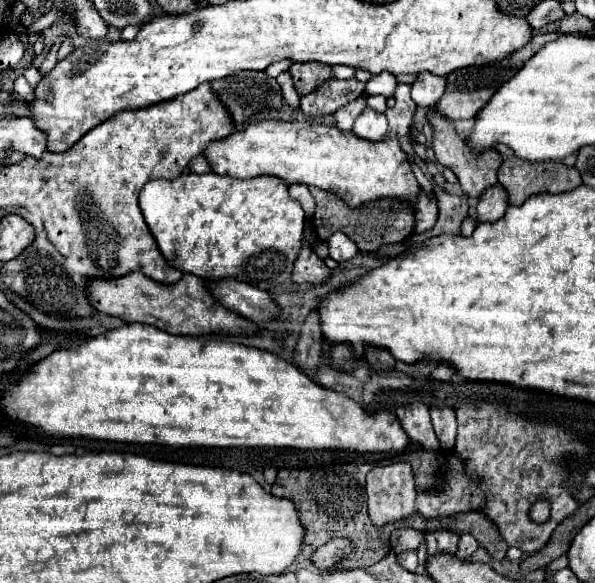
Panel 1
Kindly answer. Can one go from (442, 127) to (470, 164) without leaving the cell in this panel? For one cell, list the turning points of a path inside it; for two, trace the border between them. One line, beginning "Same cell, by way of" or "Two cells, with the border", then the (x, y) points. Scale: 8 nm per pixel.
Same cell, by way of (454, 148)

